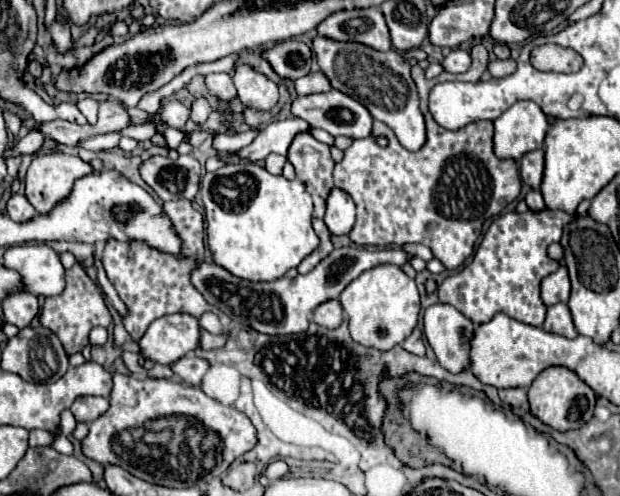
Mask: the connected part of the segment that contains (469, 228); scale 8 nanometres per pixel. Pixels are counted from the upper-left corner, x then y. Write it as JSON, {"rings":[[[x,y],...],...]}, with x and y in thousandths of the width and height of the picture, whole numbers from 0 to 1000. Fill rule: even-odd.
{"rings":[[[769,91],[763,95],[760,115],[763,115],[763,131],[747,151],[727,151],[715,143],[702,159],[685,159],[685,147],[676,131],[663,139],[663,151],[673,167],[676,196],[679,196],[679,224],[689,244],[689,288],[673,308],[656,304],[624,252],[605,244],[598,272],[589,280],[573,280],[569,292],[556,304],[553,325],[540,333],[540,349],[537,349],[540,377],[556,385],[576,413],[576,450],[569,466],[563,470],[573,494],[605,494],[605,498],[644,494],[647,498],[653,490],[679,490],[679,494],[689,494],[721,542],[737,542],[763,510],[766,486],[776,474],[776,446],[805,433],[821,409],[827,409],[837,397],[840,357],[837,357],[834,329],[827,321],[805,321],[795,308],[795,248],[792,244],[769,244],[769,248],[756,248],[744,256],[740,264],[721,264],[702,248],[702,240],[695,236],[689,220],[689,192],[702,167],[776,159],[779,143],[785,139],[785,99],[779,91]],[[608,276],[621,276],[624,296],[611,296]]]}

